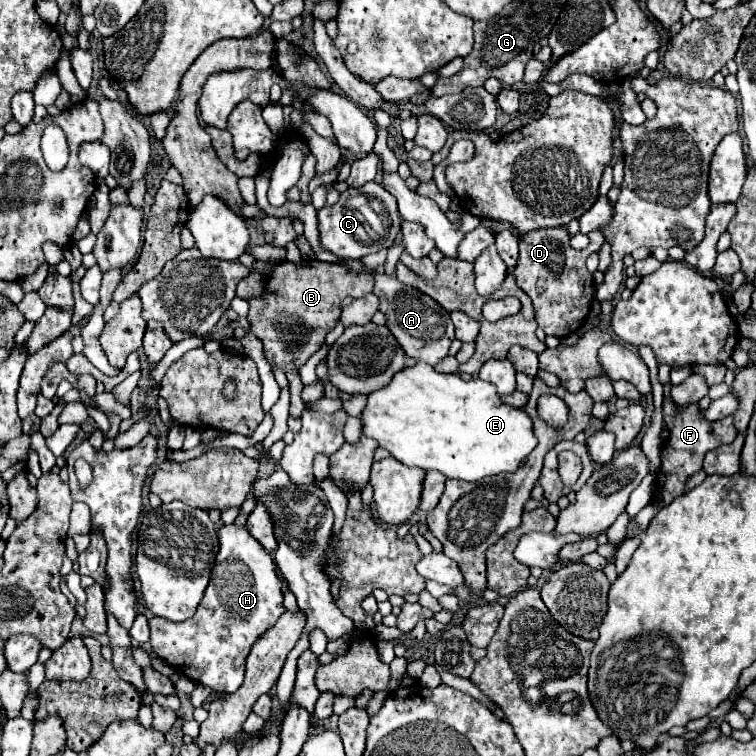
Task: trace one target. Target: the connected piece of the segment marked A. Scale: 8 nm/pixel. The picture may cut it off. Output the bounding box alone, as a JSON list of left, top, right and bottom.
[371,271,455,365]

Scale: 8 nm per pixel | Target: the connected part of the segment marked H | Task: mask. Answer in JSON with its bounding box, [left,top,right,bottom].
[149,525,285,693]

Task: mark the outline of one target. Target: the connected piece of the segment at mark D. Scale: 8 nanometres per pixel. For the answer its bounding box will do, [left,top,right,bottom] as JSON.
[513,227,605,337]

